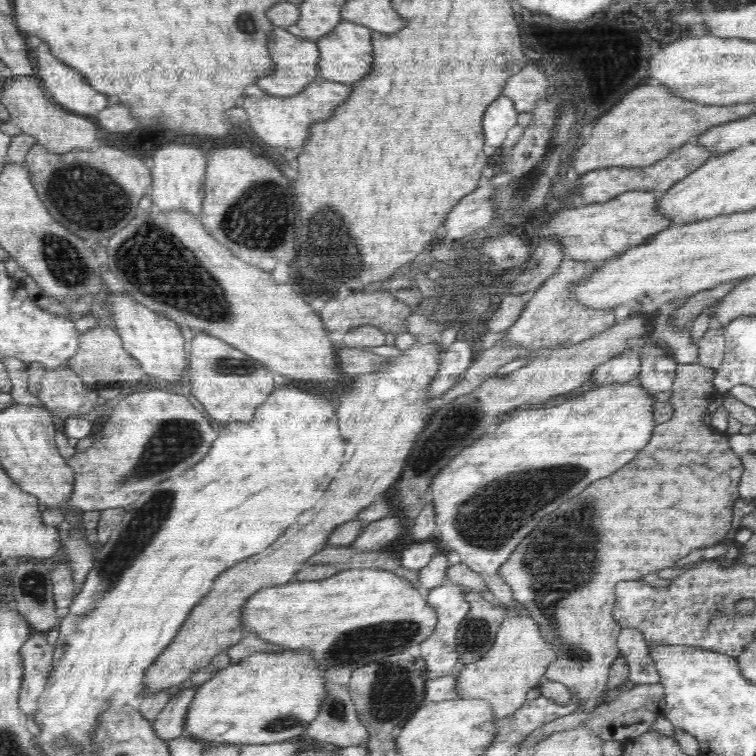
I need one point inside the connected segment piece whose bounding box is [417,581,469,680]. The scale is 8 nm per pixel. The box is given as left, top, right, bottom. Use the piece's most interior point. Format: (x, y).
(439, 651)

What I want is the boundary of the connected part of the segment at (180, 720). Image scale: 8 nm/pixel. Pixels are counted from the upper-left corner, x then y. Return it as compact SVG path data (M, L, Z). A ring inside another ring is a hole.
M199 686L184 689L172 697L166 706L160 711L160 714L153 720L152 726L160 740L168 741L182 736L185 725L186 713L192 697Z

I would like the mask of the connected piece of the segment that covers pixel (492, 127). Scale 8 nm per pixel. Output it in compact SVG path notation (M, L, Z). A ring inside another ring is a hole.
M500 95L495 102L492 102L483 120L486 146L500 148L502 141L508 136L508 130L517 125L518 114L514 109L514 103L507 96Z

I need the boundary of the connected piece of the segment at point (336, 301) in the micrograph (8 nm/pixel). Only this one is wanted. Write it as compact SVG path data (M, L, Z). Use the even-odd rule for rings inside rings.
M380 288L348 292L346 295L338 294L324 301L324 308L318 312L328 332L339 330L346 332L359 326L374 326L396 336L402 332L408 332L406 327L408 316L412 316L412 306L394 298L388 291Z

